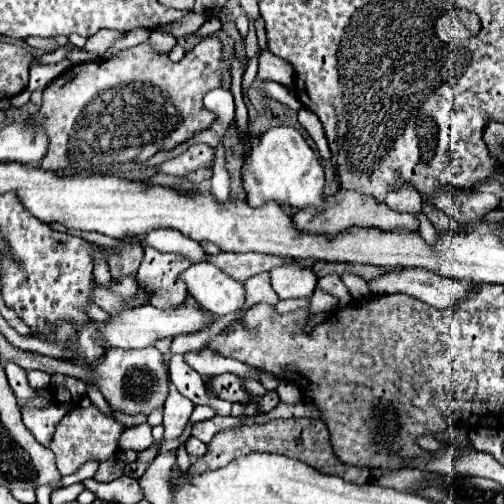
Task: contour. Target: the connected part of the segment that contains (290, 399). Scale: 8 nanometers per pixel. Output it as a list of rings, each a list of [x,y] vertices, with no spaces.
[[[280,381],[278,385],[278,395],[280,395],[280,401],[282,403],[298,403],[302,399],[302,391],[298,385],[290,383],[290,381]]]

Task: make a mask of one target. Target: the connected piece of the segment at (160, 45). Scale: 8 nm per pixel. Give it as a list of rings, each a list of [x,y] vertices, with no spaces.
[[[152,31],[150,33],[150,43],[152,43],[152,47],[156,47],[156,51],[168,53],[176,45],[176,37],[166,33],[166,31]]]

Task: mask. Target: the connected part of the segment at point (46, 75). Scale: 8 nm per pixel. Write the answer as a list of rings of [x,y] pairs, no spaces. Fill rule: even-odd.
[[[62,59],[60,63],[54,63],[54,65],[36,65],[30,69],[30,83],[28,83],[28,89],[30,91],[36,91],[36,89],[44,89],[50,81],[54,81],[60,73],[64,73],[66,69],[72,67],[72,61],[70,59]]]

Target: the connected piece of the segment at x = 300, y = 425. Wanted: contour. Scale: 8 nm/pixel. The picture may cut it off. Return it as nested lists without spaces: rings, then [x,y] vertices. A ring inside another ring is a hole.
[[[274,419],[264,425],[244,425],[236,429],[226,429],[218,435],[214,435],[212,443],[208,443],[208,453],[194,465],[190,467],[190,473],[202,473],[206,469],[220,469],[228,465],[232,459],[248,453],[276,453],[276,455],[286,455],[292,459],[298,459],[310,467],[314,467],[320,473],[326,475],[336,475],[342,477],[348,483],[364,485],[370,481],[370,469],[368,467],[354,467],[342,463],[330,445],[330,435],[326,431],[326,423],[322,419]]]

